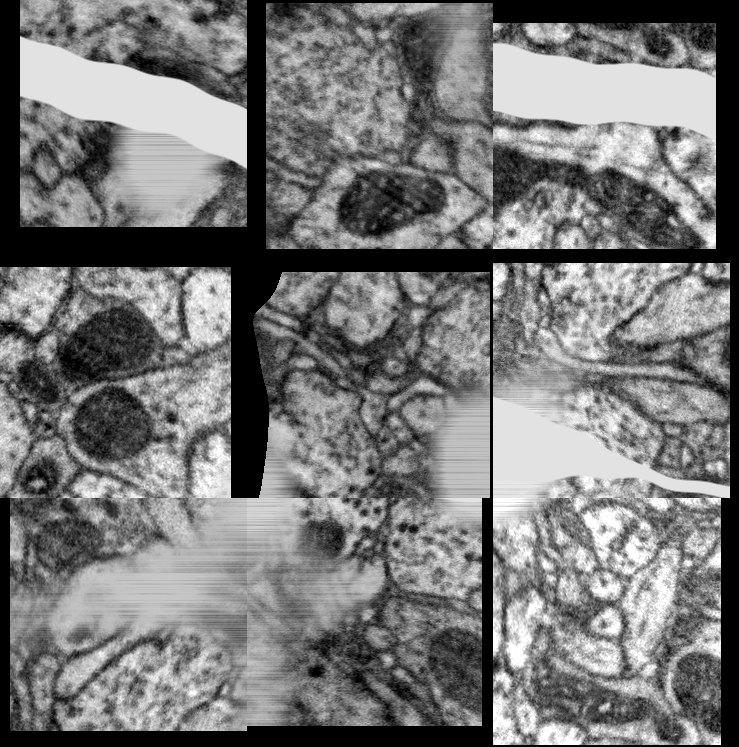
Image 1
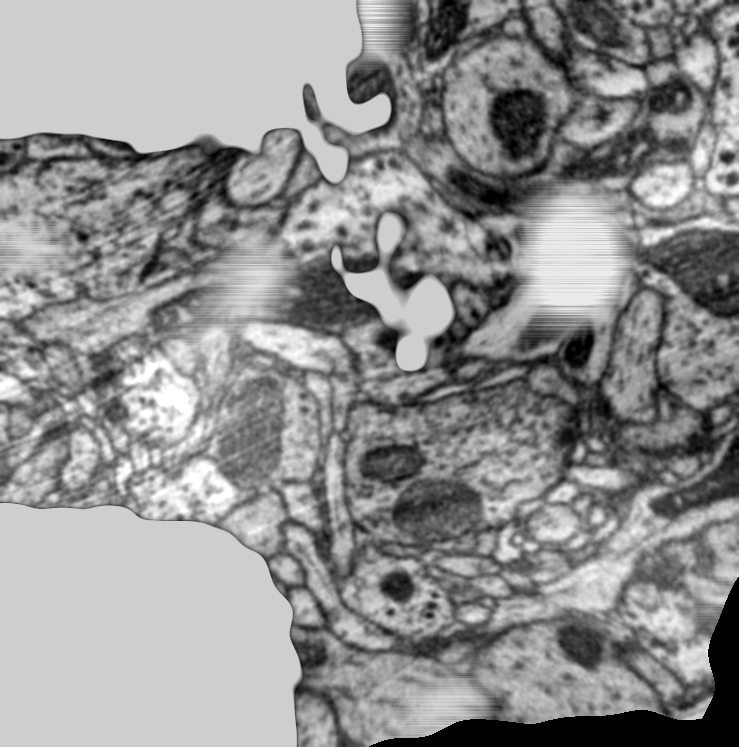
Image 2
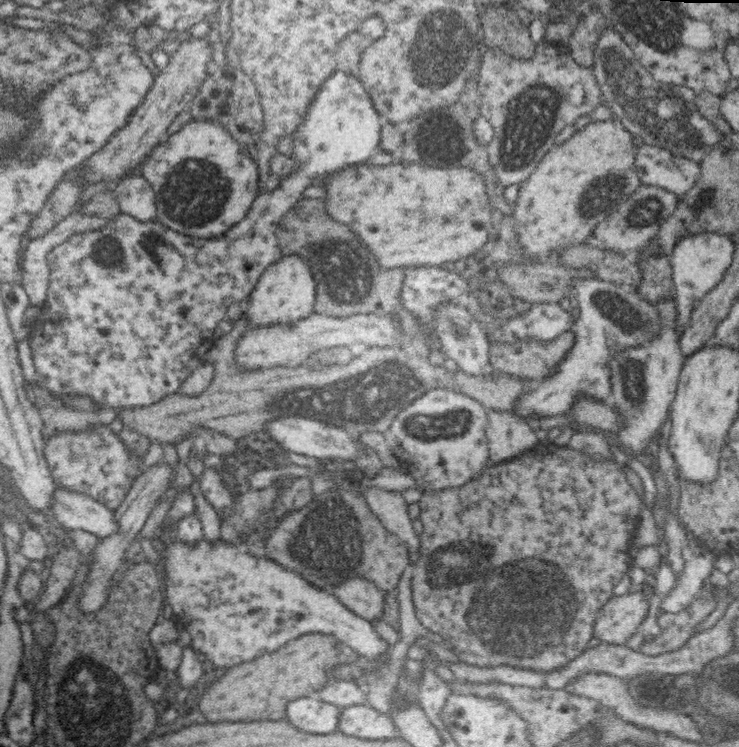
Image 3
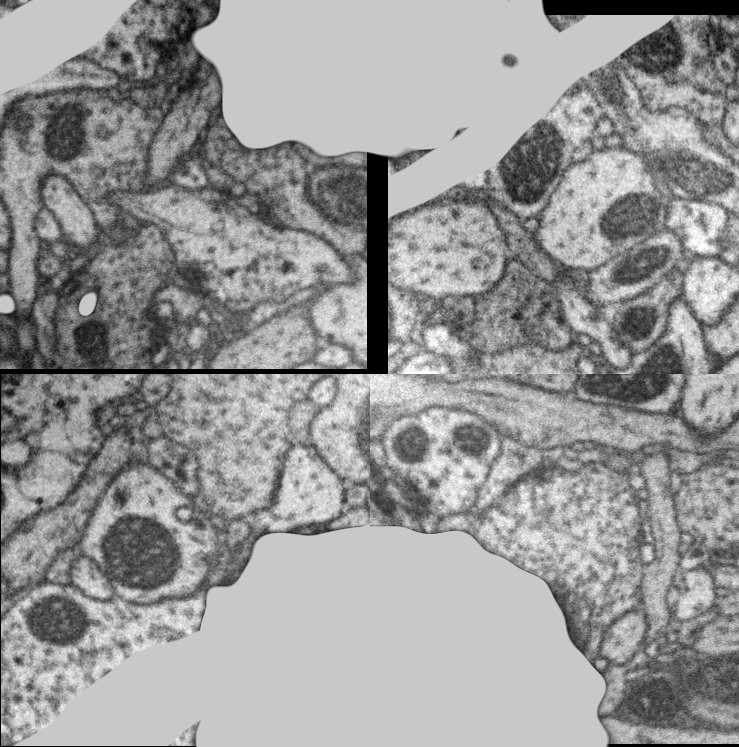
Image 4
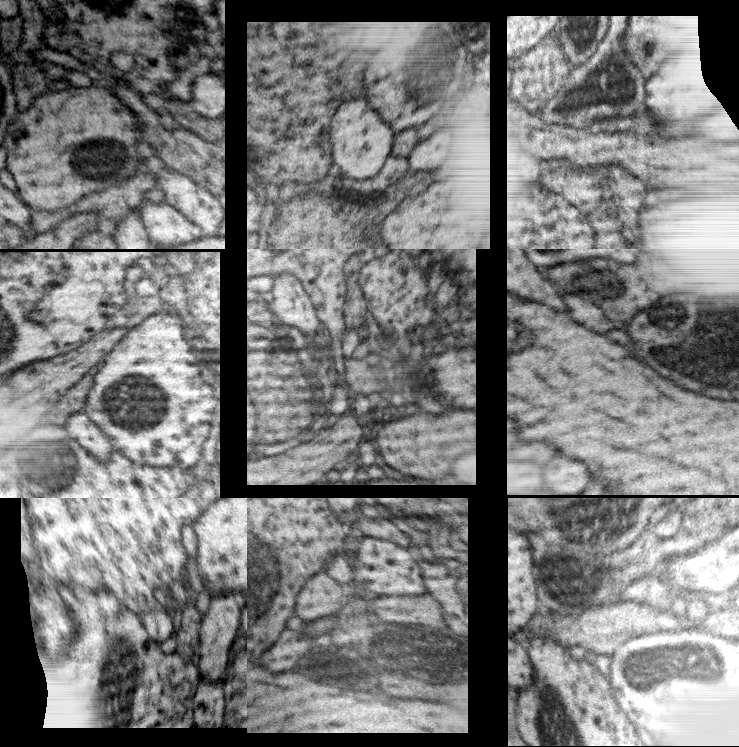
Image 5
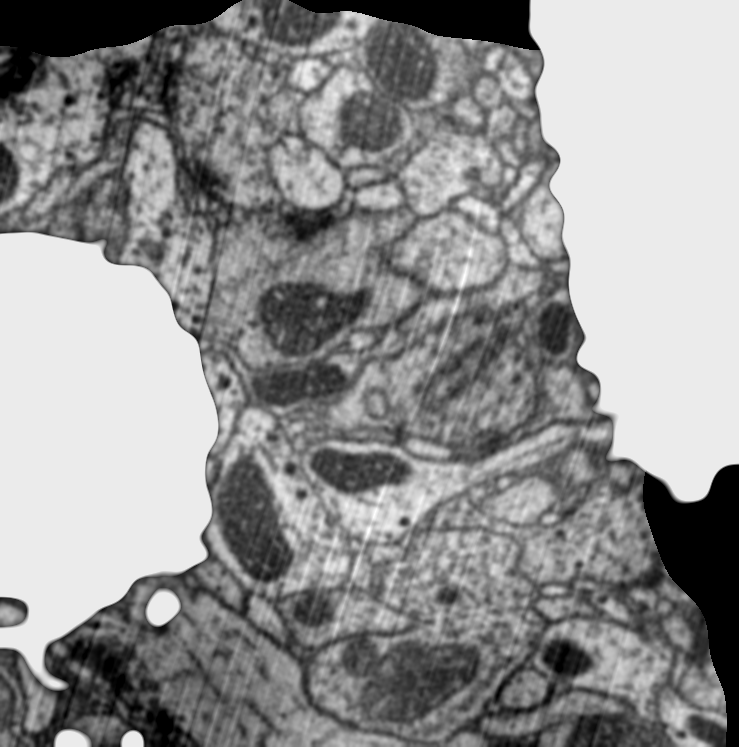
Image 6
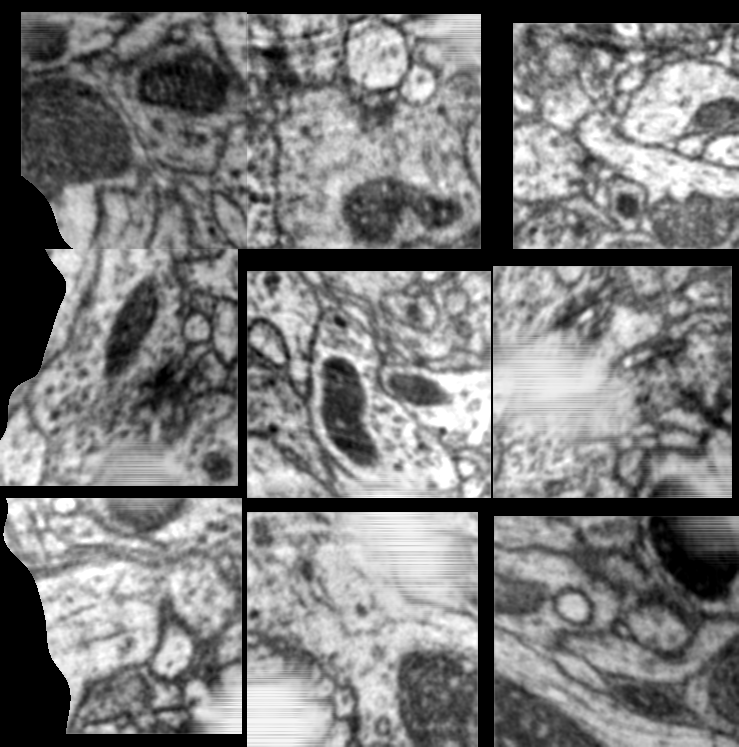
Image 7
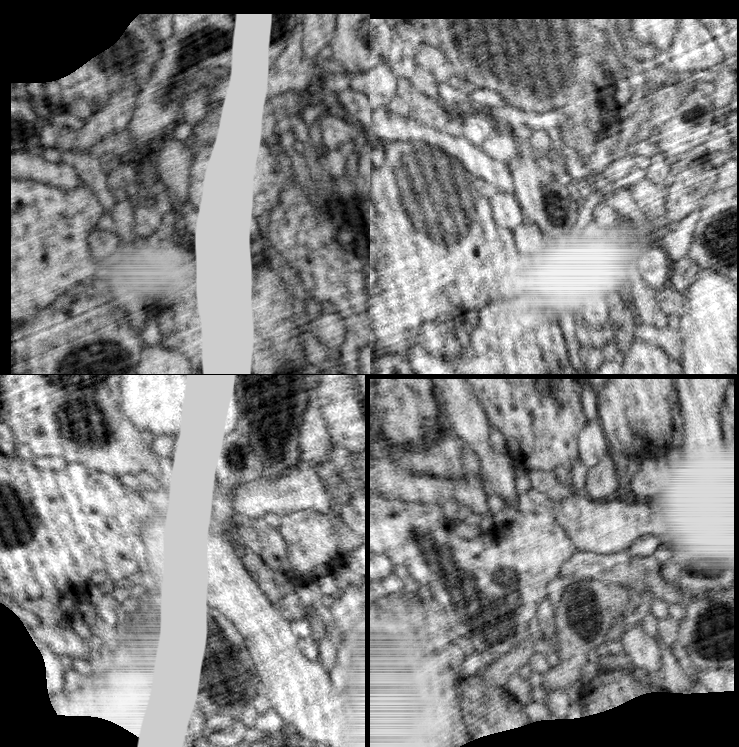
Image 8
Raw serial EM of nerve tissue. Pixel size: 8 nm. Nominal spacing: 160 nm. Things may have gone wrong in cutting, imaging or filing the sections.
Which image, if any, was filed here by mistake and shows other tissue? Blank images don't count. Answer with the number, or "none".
8

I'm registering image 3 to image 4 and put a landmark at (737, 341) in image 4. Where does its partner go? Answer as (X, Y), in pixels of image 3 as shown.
(714, 305)

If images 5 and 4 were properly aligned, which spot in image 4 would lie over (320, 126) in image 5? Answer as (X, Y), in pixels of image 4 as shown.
(271, 466)

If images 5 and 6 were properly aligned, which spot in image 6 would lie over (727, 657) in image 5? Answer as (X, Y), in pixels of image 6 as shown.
(431, 478)

